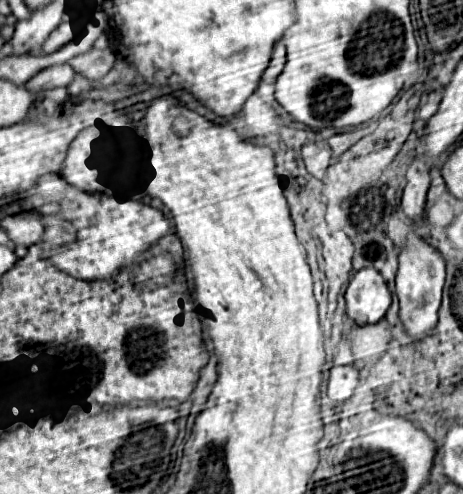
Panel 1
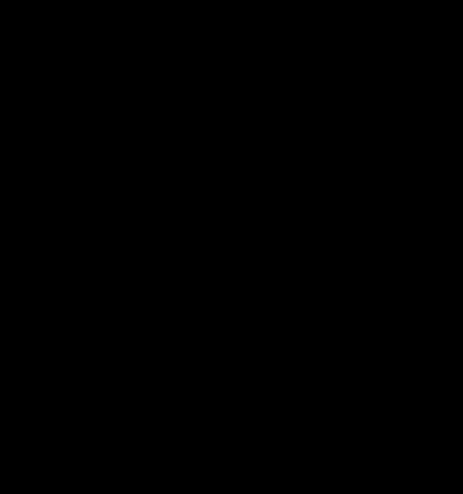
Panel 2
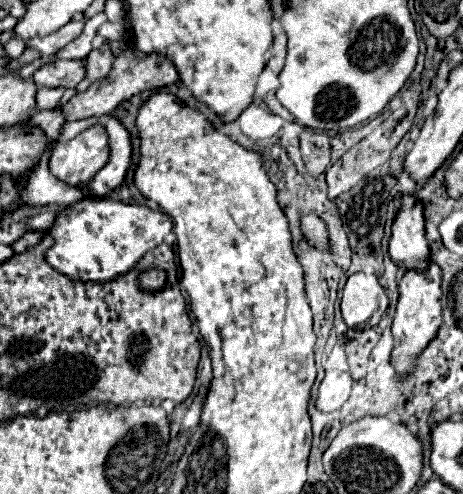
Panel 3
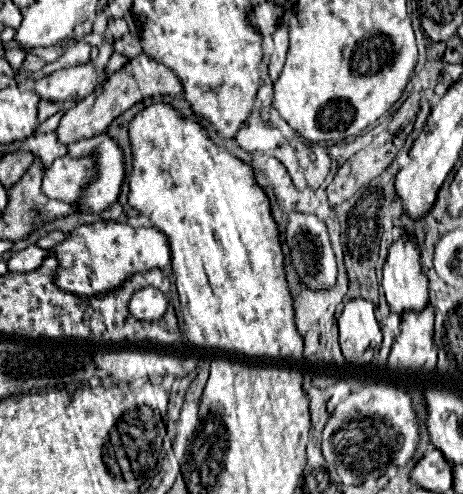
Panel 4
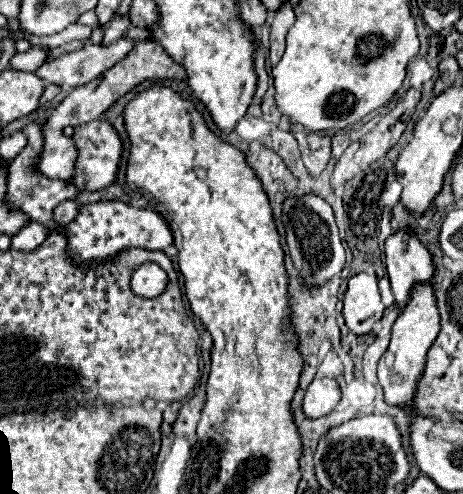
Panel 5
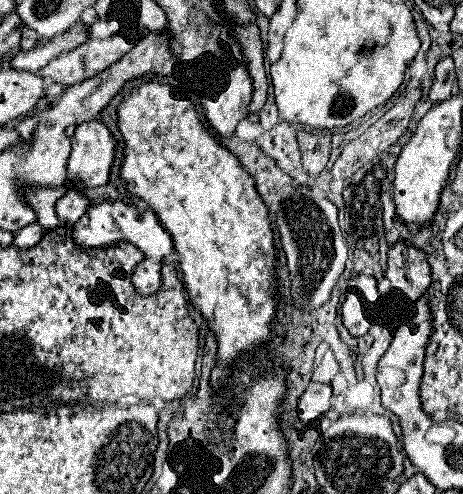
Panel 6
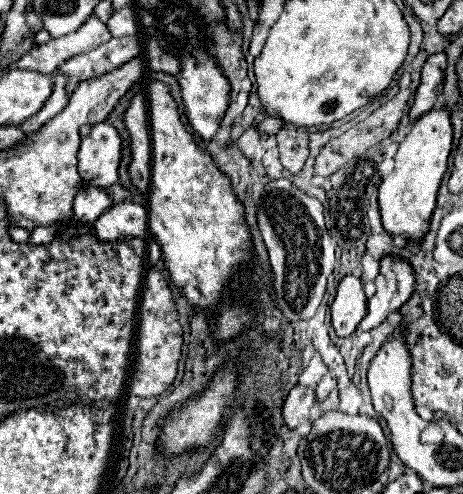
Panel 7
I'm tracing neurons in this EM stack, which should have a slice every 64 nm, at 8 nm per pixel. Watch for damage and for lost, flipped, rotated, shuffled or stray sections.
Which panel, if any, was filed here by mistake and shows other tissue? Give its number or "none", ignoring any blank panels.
none

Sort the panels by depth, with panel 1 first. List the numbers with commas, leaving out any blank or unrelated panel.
1, 3, 4, 5, 6, 7

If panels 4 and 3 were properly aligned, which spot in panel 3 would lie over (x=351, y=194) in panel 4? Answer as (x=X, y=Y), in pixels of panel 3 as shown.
(x=353, y=180)

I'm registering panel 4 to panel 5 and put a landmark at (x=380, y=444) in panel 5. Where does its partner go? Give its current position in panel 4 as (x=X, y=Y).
(x=384, y=414)

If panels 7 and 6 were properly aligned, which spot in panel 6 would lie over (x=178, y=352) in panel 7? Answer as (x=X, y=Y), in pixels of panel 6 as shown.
(x=195, y=353)

